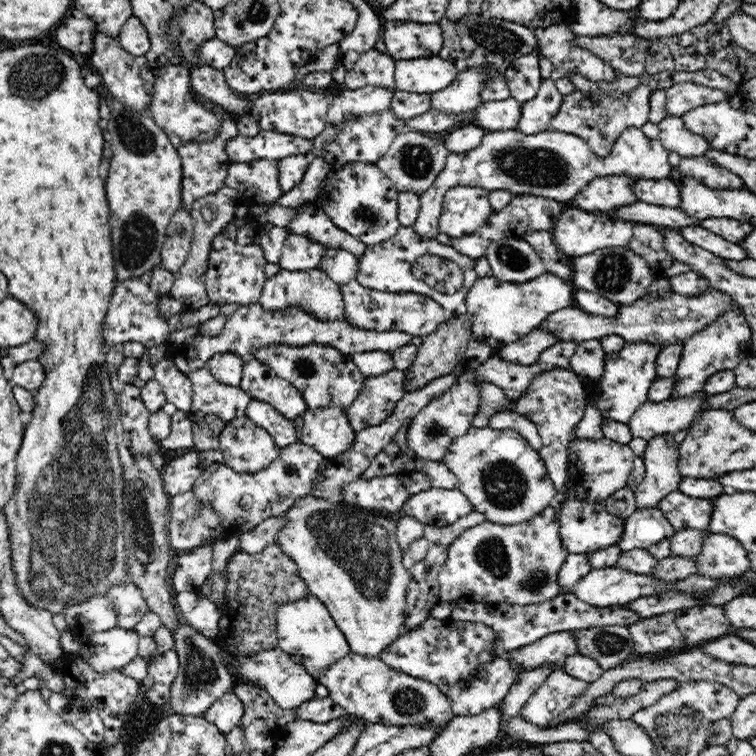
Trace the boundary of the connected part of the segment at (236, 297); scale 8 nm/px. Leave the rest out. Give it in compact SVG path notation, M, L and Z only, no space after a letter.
M250 215L245 220L230 222L212 239L205 274L206 293L212 303L248 306L259 302L268 280L265 272L268 262L264 258L260 240L262 225L257 216Z

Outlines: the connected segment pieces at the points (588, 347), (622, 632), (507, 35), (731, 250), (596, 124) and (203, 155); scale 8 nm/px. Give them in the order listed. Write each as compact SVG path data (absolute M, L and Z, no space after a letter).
M586 340L577 343L568 367L586 381L596 382L604 374L605 358L606 352L599 340Z
M606 626L574 631L577 654L594 659L606 671L634 657L634 641L627 626Z
M482 13L467 14L460 20L452 21L448 17L442 17L438 22L442 29L443 45L439 56L444 60L454 63L458 72L474 68L474 66L493 66L495 68L495 79L488 79L483 86L482 98L486 101L506 100L511 97L505 72L516 58L539 50L534 31L528 27L507 20L494 17L486 18Z
M688 226L680 230L680 234L684 240L700 246L720 258L739 261L749 257L737 243L728 242L724 237L714 234L702 226Z
M710 68L700 69L694 72L684 72L676 70L665 70L657 75L652 75L646 84L638 85L632 92L625 92L625 99L612 97L606 93L598 91L575 91L563 96L563 101L559 106L559 111L552 117L551 128L554 131L574 134L586 141L590 149L601 158L608 156L614 148L614 142L618 140L620 133L630 127L641 128L649 120L650 107L648 104L649 94L656 89L670 88L672 85L692 82L701 84L723 93L732 95L732 92L741 92L742 84L733 81L731 78Z
M229 114L222 115L221 119L219 131L214 140L210 142L190 142L190 144L184 144L176 137L173 137L174 145L178 150L178 156L182 159L181 200L182 208L186 210L192 207L195 200L223 188L224 182L226 182L228 168L232 166L232 162L226 155L226 142L232 140L232 137L238 134L238 128L236 127L236 121Z

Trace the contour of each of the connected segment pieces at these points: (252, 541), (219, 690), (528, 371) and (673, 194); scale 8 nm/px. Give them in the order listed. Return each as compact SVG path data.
M280 515L267 518L251 531L239 533L237 552L256 554L262 552L268 545L276 544L276 536L284 528L284 524L286 524L286 517Z
M178 625L171 631L174 636L174 651L180 661L179 672L171 687L170 706L176 714L202 717L222 696L236 688L237 675L228 672L220 654L220 646L197 632L190 625Z
M494 354L486 362L475 368L473 372L476 384L489 382L504 390L506 394L521 395L527 386L534 380L534 376L545 372L539 363L522 366L510 363Z
M638 179L632 184L634 197L638 201L657 206L679 207L680 189L678 185L672 183L669 179L662 180L644 180Z

